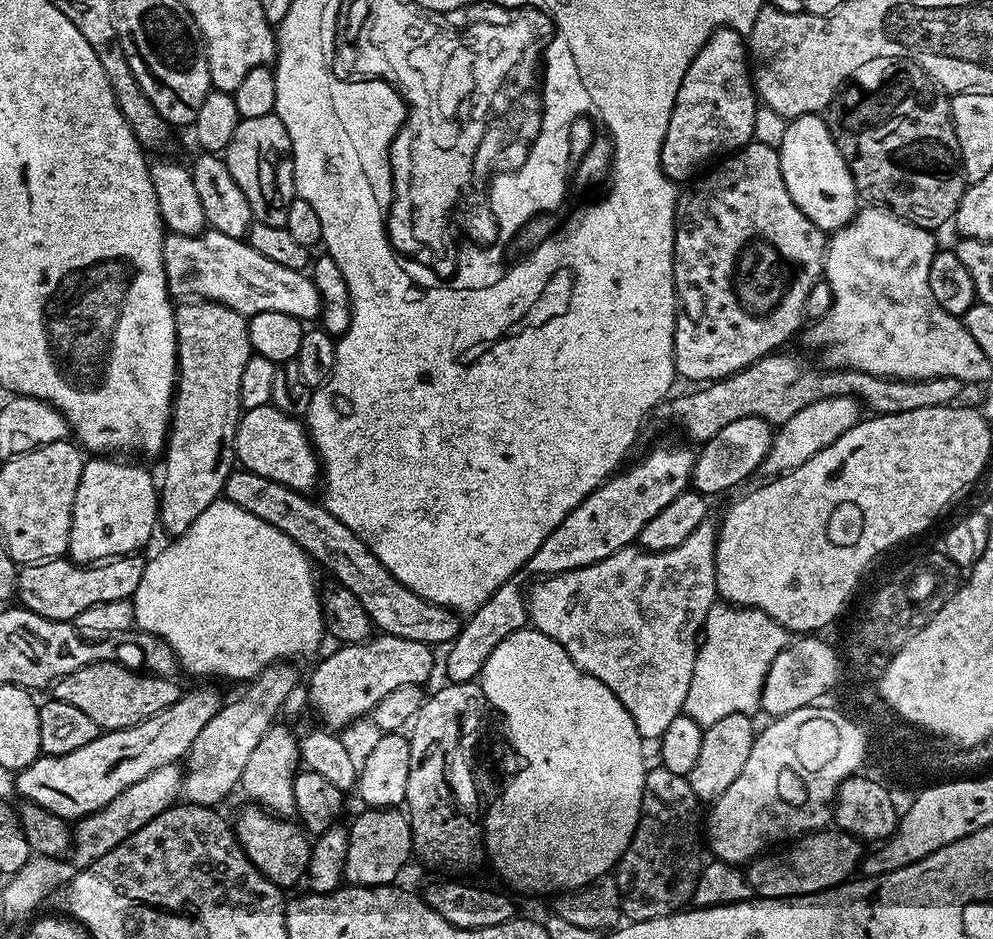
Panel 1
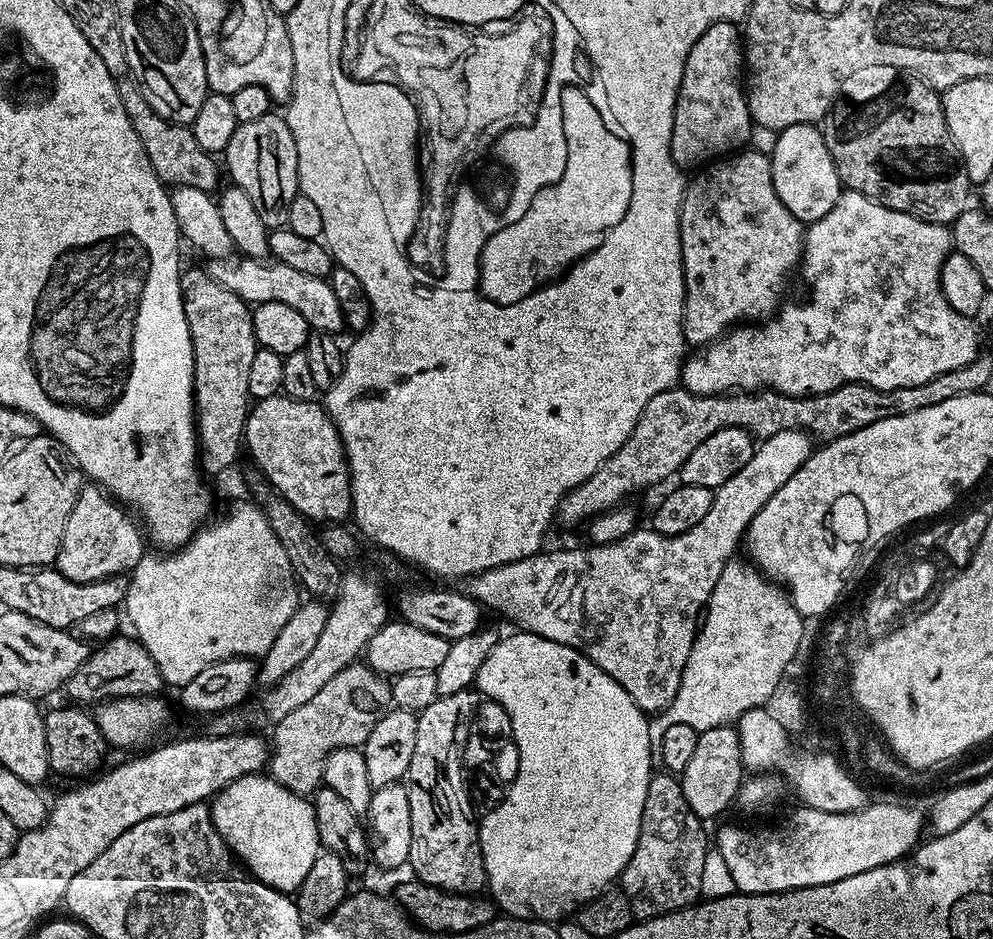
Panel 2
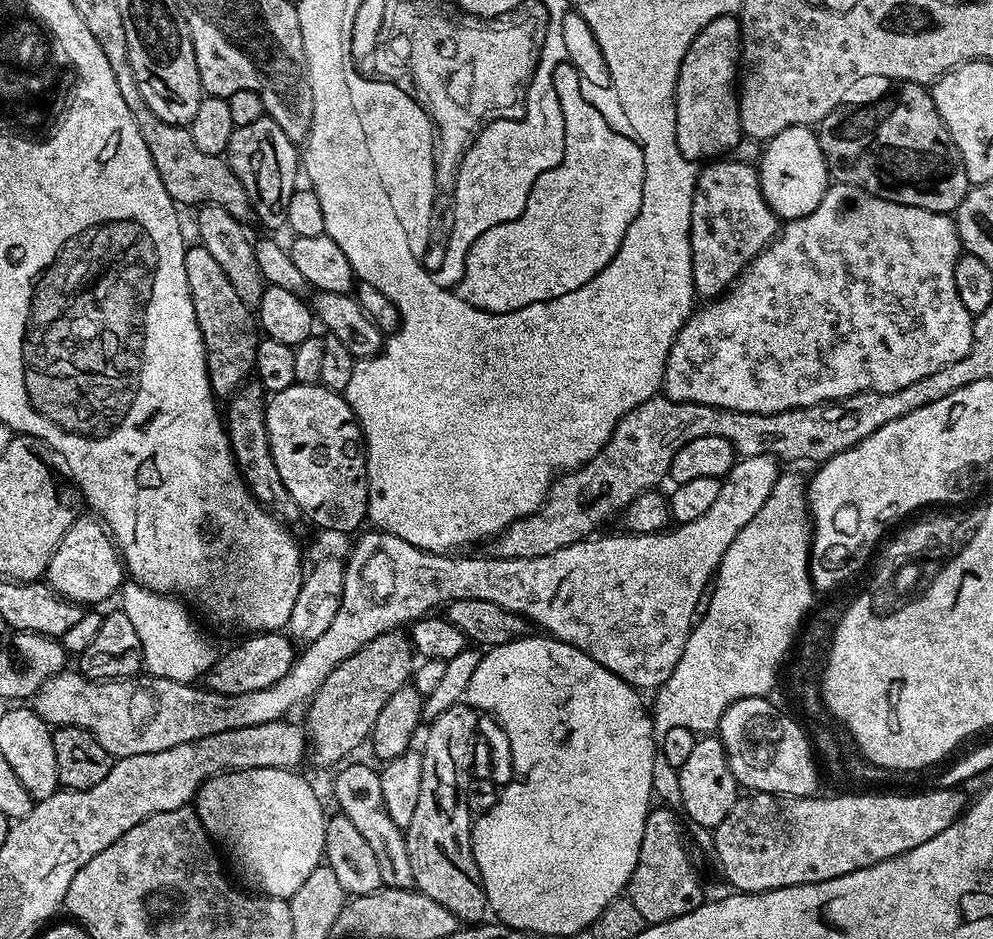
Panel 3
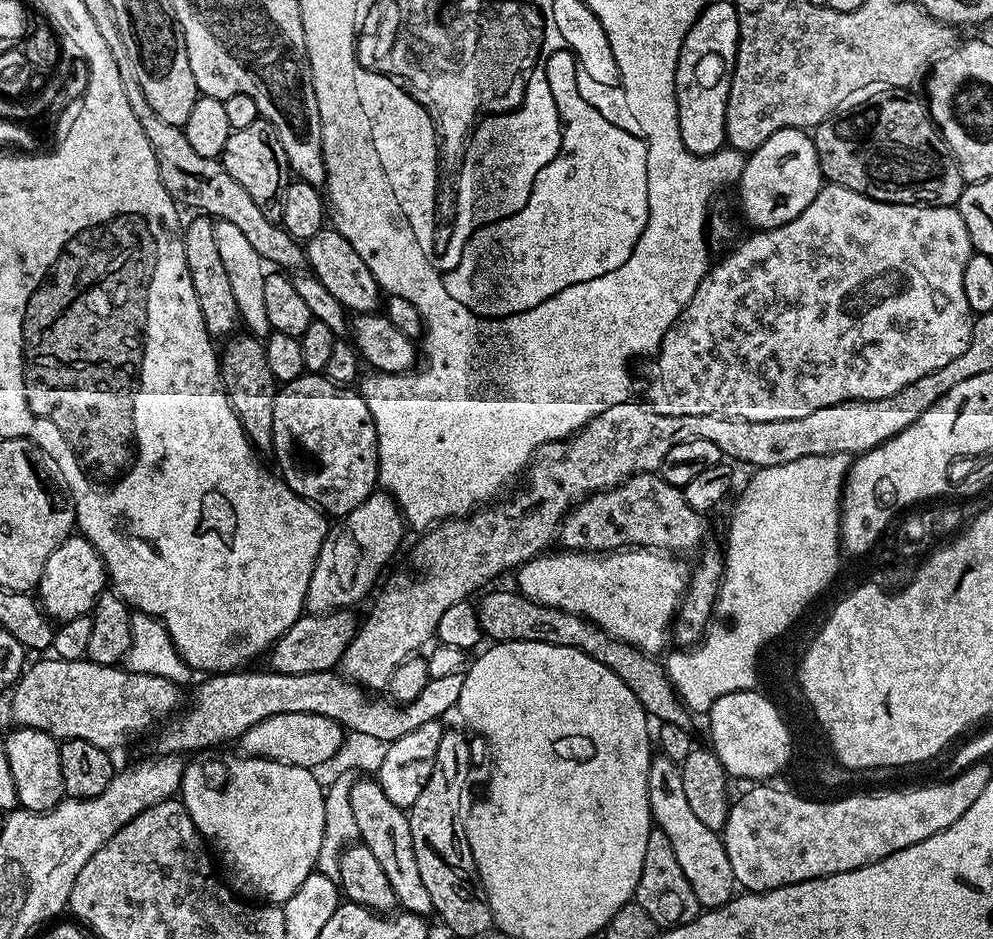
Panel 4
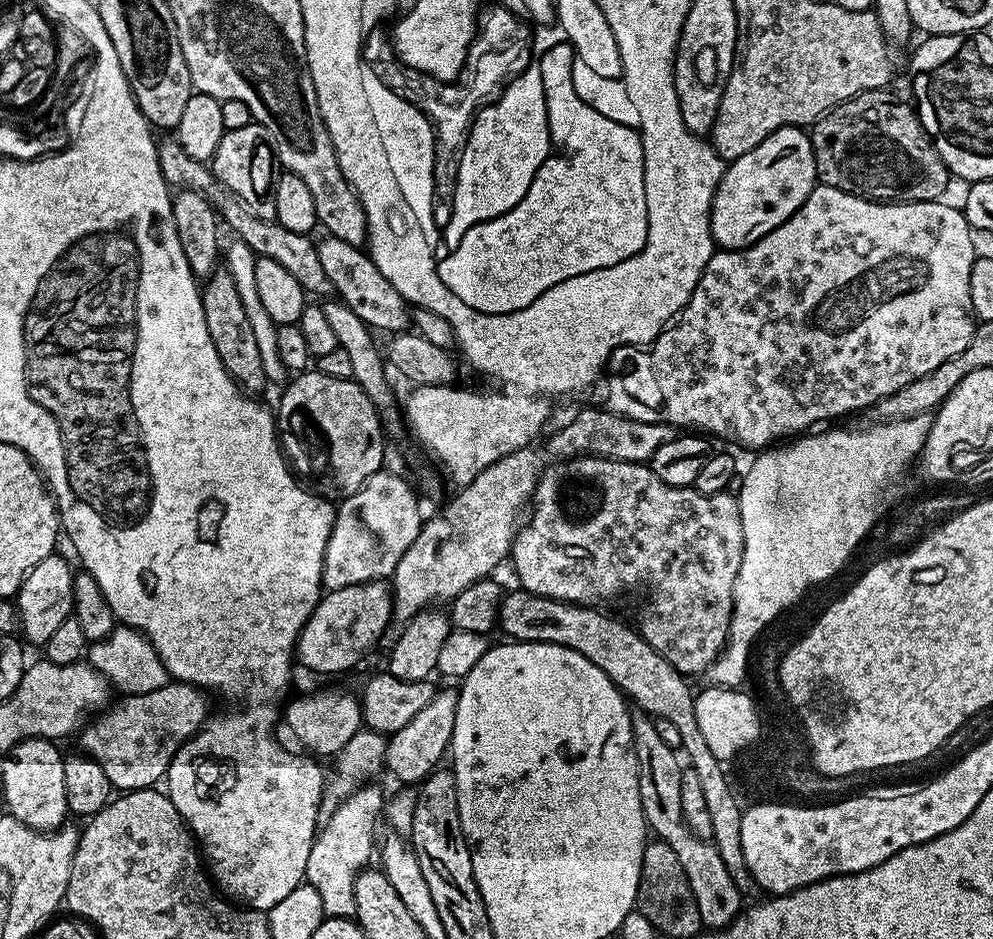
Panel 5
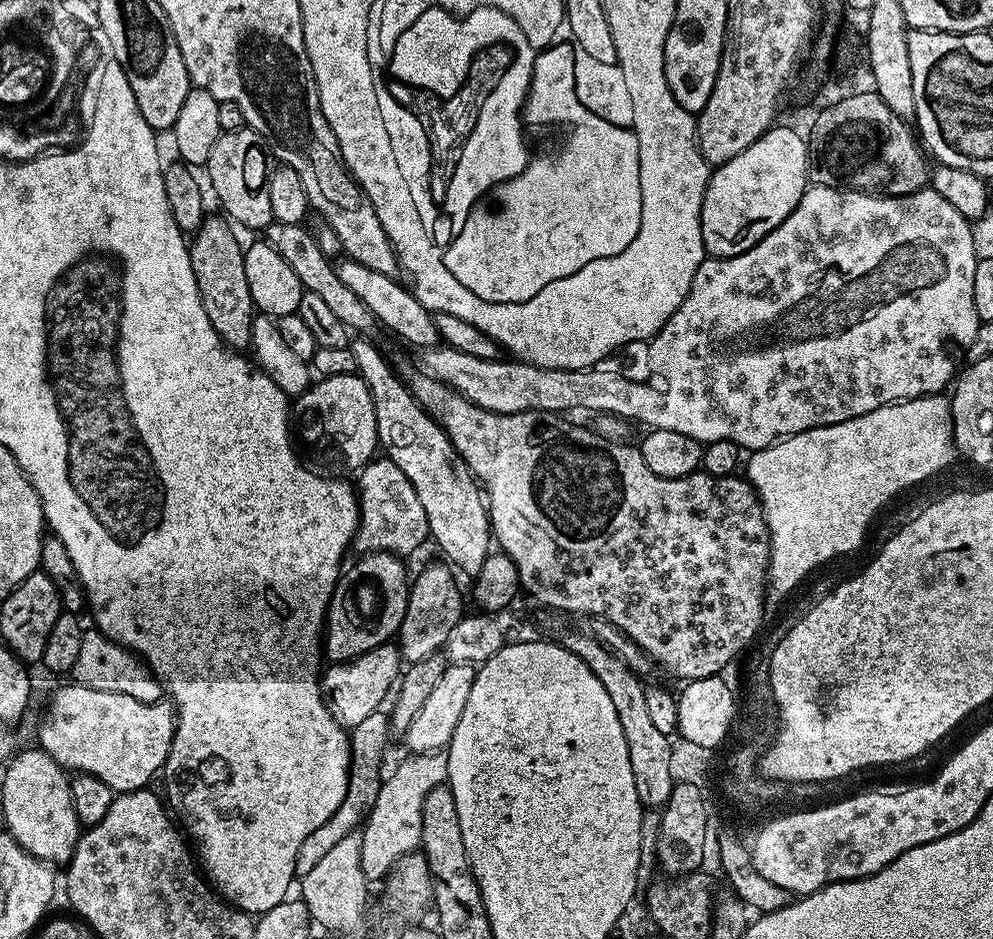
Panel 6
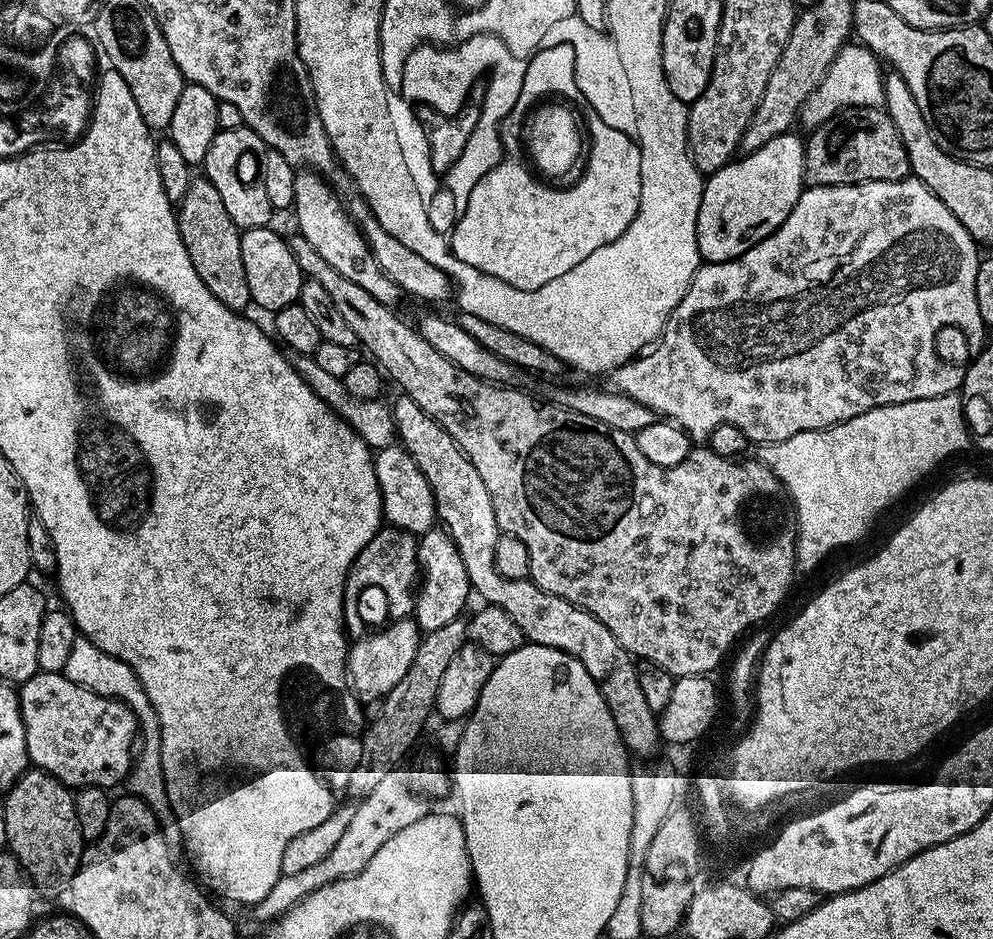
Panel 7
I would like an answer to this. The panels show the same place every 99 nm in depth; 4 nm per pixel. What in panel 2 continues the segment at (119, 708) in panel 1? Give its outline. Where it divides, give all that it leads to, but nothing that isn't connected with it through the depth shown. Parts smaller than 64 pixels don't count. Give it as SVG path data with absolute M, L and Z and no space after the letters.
M117 634L99 646L93 647L88 657L75 670L66 683L69 701L80 706L95 706L105 700L117 700L127 696L155 696L165 687L158 666L154 666L154 658L131 635Z

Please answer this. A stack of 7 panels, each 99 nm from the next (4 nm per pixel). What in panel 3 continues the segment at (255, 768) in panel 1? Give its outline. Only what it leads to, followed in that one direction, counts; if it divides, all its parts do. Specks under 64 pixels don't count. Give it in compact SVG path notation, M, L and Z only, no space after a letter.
M403 631L383 632L378 638L366 642L362 650L350 654L350 658L346 658L346 662L339 664L330 678L322 682L306 708L310 760L313 760L317 769L327 769L347 761L347 756L363 740L365 743L371 737L374 722L378 714L382 714L382 706L390 702L390 694L409 683L414 672L412 656L412 641Z

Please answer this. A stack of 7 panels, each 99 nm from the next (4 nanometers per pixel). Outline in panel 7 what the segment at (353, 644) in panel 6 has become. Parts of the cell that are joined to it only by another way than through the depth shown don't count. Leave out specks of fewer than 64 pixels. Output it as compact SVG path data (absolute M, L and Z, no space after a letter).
M391 526L381 527L374 539L366 542L349 568L348 580L344 583L344 627L349 633L360 634L365 631L365 624L358 618L358 596L367 587L381 587L385 591L389 617L392 620L402 620L413 615L414 585L418 580L417 543L417 537L413 533Z

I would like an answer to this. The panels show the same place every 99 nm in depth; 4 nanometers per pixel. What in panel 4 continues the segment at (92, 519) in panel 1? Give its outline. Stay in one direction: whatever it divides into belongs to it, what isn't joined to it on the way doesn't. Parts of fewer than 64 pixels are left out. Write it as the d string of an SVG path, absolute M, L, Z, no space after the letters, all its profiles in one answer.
M73 534L62 541L46 558L44 573L38 585L38 603L44 615L56 622L89 615L96 605L96 597L106 588L104 560L89 540Z

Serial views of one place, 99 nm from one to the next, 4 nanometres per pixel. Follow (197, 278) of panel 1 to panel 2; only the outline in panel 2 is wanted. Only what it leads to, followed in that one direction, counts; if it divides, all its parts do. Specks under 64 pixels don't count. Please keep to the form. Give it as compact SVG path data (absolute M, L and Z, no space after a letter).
M240 258L237 261L237 264L228 264L232 262L213 263L210 271L218 283L226 286L226 290L234 290L234 294L238 294L238 298L242 298L250 306L255 306L262 302L282 302L285 306L298 310L298 314L302 314L302 318L306 318L309 329L336 334L339 333L338 330L340 327L342 329L345 327L344 311L338 302L338 298L334 298L334 290L329 286L325 277L319 276L318 278L314 278L311 274L302 274L290 266L269 262L267 259L250 260Z

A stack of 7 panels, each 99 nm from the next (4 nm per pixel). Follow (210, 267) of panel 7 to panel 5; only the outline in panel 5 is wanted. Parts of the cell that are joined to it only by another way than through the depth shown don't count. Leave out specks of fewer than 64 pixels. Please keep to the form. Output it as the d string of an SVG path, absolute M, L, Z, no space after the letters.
M217 270L203 281L200 301L206 314L206 330L210 330L210 338L214 342L214 350L218 350L218 358L222 358L222 366L232 376L233 382L249 394L260 394L270 377L262 368L262 357L258 350L258 342L254 342L254 329L246 319L246 310L242 306L242 297L234 286L234 278L226 270Z

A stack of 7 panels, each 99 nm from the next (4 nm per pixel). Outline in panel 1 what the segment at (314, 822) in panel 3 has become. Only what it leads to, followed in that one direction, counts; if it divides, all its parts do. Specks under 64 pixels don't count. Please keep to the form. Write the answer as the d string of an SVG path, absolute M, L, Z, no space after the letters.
M248 806L248 809L234 820L236 839L244 847L244 853L250 858L250 862L264 877L281 886L296 884L299 880L301 883L308 867L309 837L292 823L291 819L273 816L259 806Z

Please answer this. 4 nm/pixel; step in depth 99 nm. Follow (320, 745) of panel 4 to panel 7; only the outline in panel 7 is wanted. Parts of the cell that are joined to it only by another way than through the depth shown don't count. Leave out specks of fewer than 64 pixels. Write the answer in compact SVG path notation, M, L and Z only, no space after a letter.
M412 618L392 620L383 627L361 635L357 639L360 641L357 644L355 641L349 647L346 661L348 683L352 691L364 702L383 700L390 690L394 690L394 686L398 686L398 682L402 682L406 670L410 670L410 662L414 662L414 654L418 654L421 639L421 630Z

